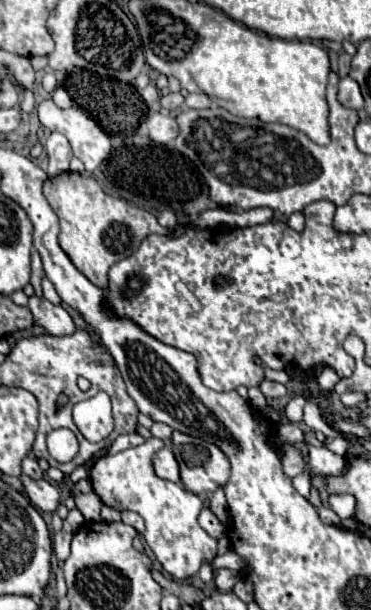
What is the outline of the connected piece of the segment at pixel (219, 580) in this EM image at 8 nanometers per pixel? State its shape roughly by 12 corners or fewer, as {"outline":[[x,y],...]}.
{"outline":[[218,569],[214,583],[218,591],[234,587],[240,573]]}

